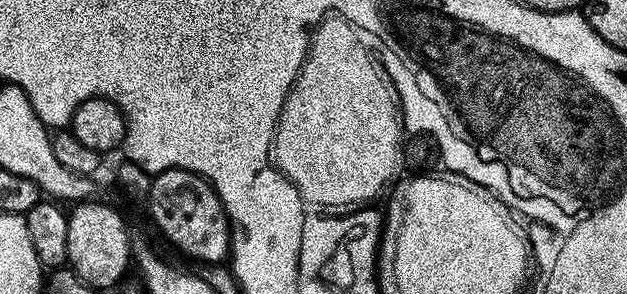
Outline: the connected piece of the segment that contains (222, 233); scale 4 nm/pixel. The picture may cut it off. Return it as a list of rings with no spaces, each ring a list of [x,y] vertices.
[[[164,170],[152,175],[152,182],[147,193],[149,200],[149,218],[157,225],[157,230],[178,250],[186,254],[196,264],[221,264],[229,258],[229,240],[231,237],[231,223],[219,196],[210,184],[200,174],[192,174],[190,170]]]

